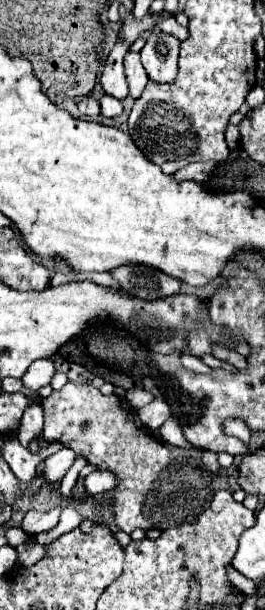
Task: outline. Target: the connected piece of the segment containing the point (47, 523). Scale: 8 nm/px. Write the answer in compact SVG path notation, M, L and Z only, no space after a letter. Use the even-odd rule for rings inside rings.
M27 512L23 522L21 522L21 530L29 536L35 536L39 532L47 532L47 530L55 528L57 522L59 522L59 514L33 514L33 512Z

